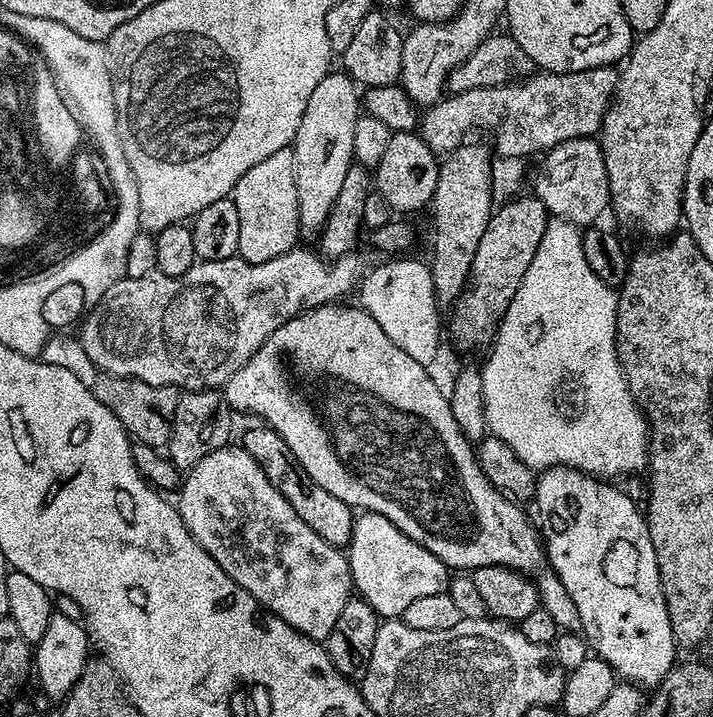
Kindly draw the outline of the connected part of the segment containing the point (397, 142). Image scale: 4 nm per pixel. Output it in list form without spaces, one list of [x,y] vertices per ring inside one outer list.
[[[393,132],[390,142],[386,142],[382,162],[378,162],[374,169],[375,191],[386,198],[393,213],[420,212],[423,208],[425,211],[431,205],[432,195],[438,186],[440,166],[441,161],[416,132]]]

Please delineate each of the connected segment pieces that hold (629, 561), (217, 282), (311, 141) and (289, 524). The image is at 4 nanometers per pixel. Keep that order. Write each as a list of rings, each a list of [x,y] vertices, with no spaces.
[[[546,468],[539,473],[536,482],[534,505],[540,515],[538,524],[542,529],[548,565],[556,571],[556,577],[574,601],[581,619],[581,633],[591,651],[601,656],[621,681],[652,690],[667,678],[677,663],[678,645],[670,626],[645,513],[641,509],[639,512],[635,502],[612,484],[615,483],[605,482],[576,468]]]
[[[303,246],[292,248],[278,258],[270,258],[270,262],[258,262],[257,264],[246,262],[238,254],[221,260],[200,260],[181,276],[167,276],[155,271],[142,278],[125,276],[124,279],[114,282],[114,286],[110,286],[110,290],[106,290],[102,299],[97,304],[91,305],[90,311],[83,317],[78,335],[86,354],[90,354],[90,362],[94,362],[94,366],[101,373],[141,380],[150,386],[174,386],[181,390],[219,389],[227,384],[228,379],[260,349],[262,342],[266,342],[266,338],[270,338],[270,334],[274,334],[274,330],[278,330],[278,326],[282,326],[287,320],[299,316],[301,312],[309,308],[320,308],[323,304],[339,301],[344,298],[340,296],[346,295],[352,287],[353,291],[363,281],[365,275],[366,267],[364,268],[363,262],[356,257],[356,254],[337,256],[329,262],[319,251],[313,250],[311,252],[310,249],[303,248]]]
[[[329,70],[326,78],[310,94],[298,134],[290,145],[294,154],[294,186],[298,186],[298,218],[300,235],[313,238],[321,235],[330,206],[342,187],[346,174],[354,167],[354,122],[362,115],[362,96],[358,85],[347,72]]]
[[[225,446],[214,450],[210,454],[206,454],[206,458],[202,458],[202,462],[187,469],[185,476],[188,477],[185,478],[184,485],[180,488],[180,500],[178,499],[182,522],[186,526],[186,530],[190,530],[192,537],[202,546],[202,550],[206,550],[206,554],[210,554],[210,558],[214,558],[214,562],[218,562],[218,566],[222,566],[222,570],[226,574],[230,574],[230,578],[234,578],[234,582],[238,582],[238,586],[242,586],[242,590],[249,592],[263,608],[267,608],[269,612],[282,618],[282,622],[286,622],[303,636],[308,636],[317,642],[327,641],[330,630],[334,630],[334,625],[338,623],[338,618],[342,615],[342,609],[346,607],[346,602],[353,599],[354,596],[352,571],[348,565],[347,555],[337,545],[318,538],[318,534],[314,534],[314,530],[310,530],[310,526],[306,526],[306,522],[302,522],[302,518],[298,518],[298,514],[294,514],[294,506],[290,506],[290,502],[286,498],[282,498],[282,494],[278,494],[278,490],[270,482],[270,478],[266,478],[262,466],[258,466],[258,462],[254,462],[254,458],[250,458],[250,454],[246,454],[243,446],[232,447]]]

